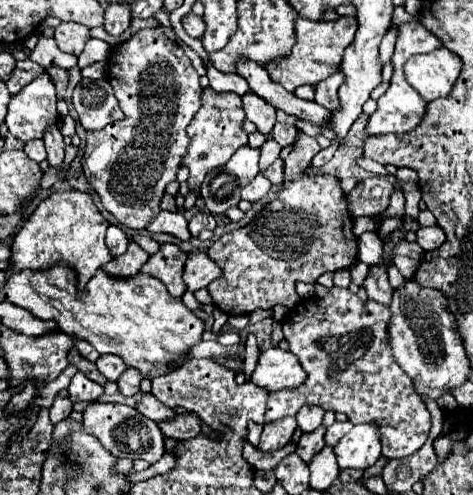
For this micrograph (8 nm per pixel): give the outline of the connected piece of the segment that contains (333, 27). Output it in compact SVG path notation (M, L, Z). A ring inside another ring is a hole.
M299 16L295 20L297 42L293 46L291 56L267 66L271 80L281 84L285 90L293 92L301 84L317 84L317 82L329 78L331 74L335 74L339 70L343 50L353 42L355 32L357 32L357 20L351 16L343 16L343 18L337 18L333 22L325 22L325 20L315 22L315 20Z

